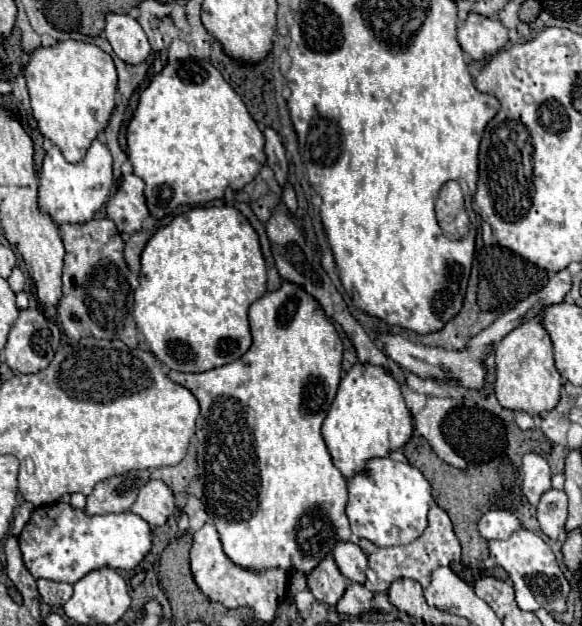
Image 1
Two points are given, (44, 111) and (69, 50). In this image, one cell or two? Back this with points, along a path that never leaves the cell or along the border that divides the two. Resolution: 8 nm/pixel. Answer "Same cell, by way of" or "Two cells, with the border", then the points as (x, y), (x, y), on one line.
Same cell, by way of (63, 83), (74, 79)

